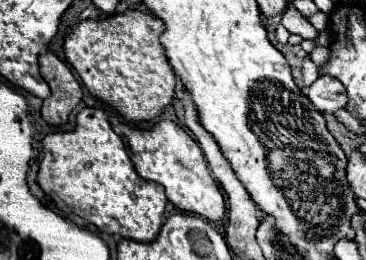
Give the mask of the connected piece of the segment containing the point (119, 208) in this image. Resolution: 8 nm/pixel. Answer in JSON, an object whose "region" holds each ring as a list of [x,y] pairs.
{"region":[[[87,107],[77,117],[77,129],[43,137],[43,159],[37,183],[63,213],[75,213],[97,229],[125,239],[149,243],[163,225],[167,197],[163,185],[143,183],[125,153],[121,137],[111,129],[105,111]]]}

